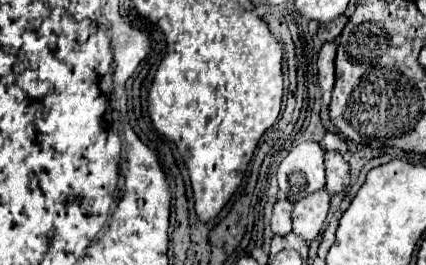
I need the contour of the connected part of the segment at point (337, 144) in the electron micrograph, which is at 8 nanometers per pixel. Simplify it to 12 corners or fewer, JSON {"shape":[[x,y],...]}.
{"shape":[[327,132],[321,140],[325,150],[347,152],[345,140],[339,134]]}

